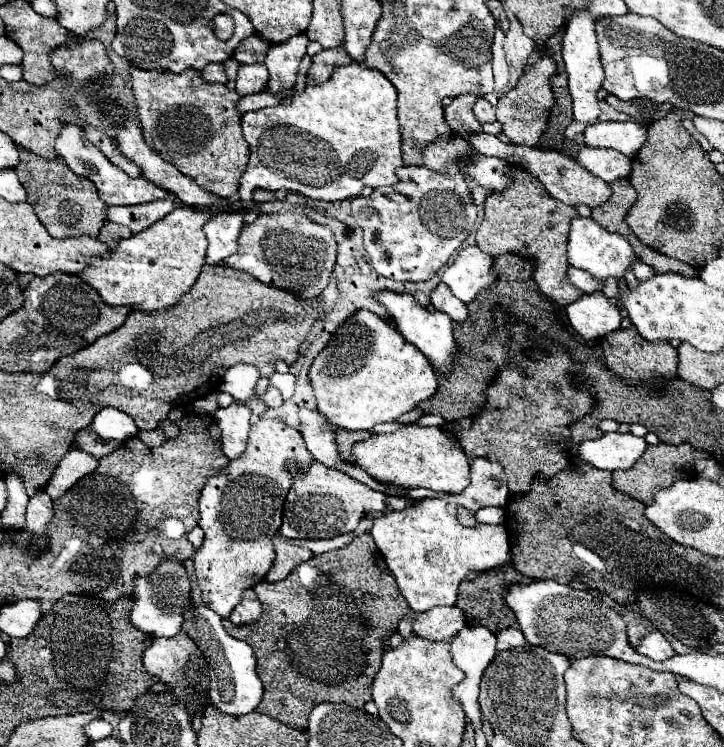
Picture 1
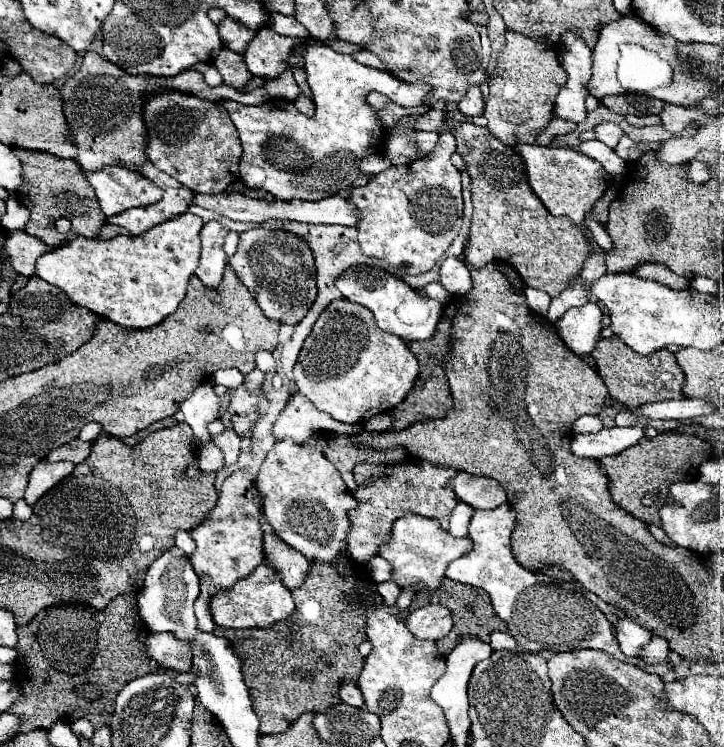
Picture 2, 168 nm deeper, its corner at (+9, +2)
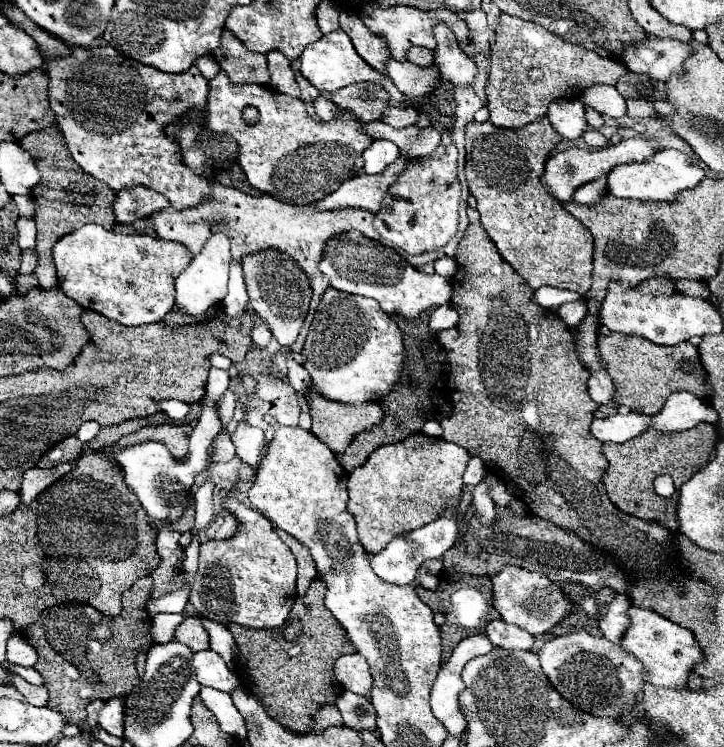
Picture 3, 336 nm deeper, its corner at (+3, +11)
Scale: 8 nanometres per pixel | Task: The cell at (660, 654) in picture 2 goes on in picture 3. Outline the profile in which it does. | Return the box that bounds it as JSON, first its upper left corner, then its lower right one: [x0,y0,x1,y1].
[621,606,703,688]

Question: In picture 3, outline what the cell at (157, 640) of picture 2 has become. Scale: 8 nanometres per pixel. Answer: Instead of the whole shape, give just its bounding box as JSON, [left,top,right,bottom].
[173,616,209,652]

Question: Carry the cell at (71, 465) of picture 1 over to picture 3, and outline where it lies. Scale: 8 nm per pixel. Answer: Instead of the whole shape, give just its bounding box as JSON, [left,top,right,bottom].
[19,464,71,504]

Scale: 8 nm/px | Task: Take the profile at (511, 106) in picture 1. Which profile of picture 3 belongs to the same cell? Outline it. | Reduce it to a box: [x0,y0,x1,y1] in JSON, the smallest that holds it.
[485,14,627,128]

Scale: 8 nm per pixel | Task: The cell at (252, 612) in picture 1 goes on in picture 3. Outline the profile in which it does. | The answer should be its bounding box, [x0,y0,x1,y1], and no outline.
[189,498,297,628]

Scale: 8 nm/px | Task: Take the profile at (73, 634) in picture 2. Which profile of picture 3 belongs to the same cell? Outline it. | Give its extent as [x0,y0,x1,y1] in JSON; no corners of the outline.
[23,576,155,726]

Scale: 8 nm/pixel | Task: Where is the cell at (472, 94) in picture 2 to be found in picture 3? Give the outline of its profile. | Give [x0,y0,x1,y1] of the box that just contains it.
[433,24,477,86]

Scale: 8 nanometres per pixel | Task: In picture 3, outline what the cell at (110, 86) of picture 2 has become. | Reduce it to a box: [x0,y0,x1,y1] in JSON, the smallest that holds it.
[47,46,209,210]

